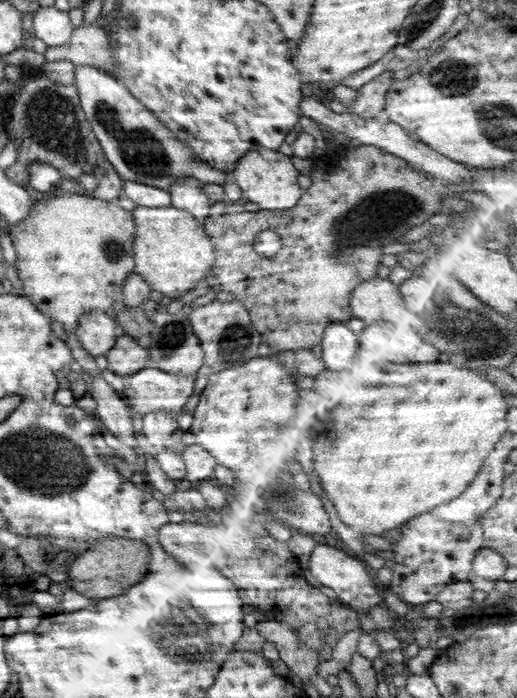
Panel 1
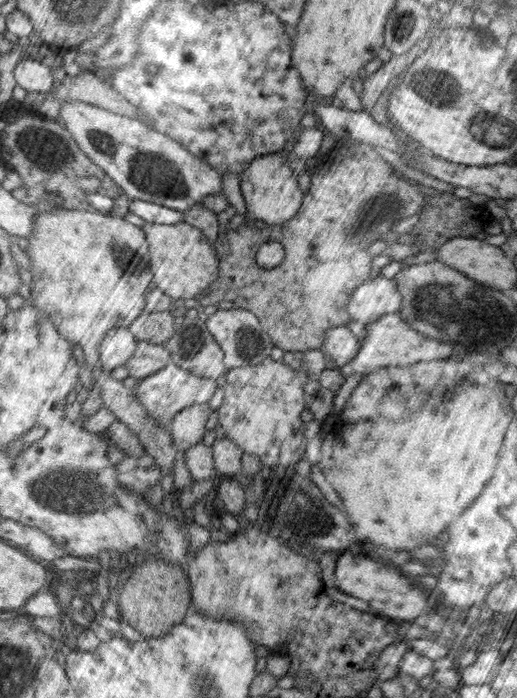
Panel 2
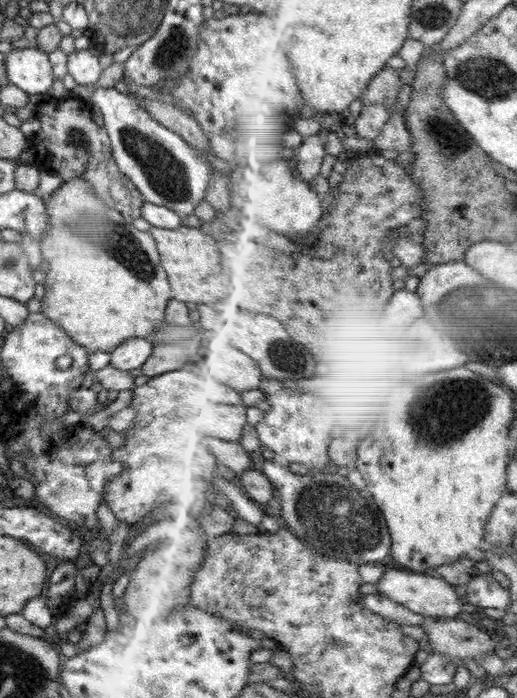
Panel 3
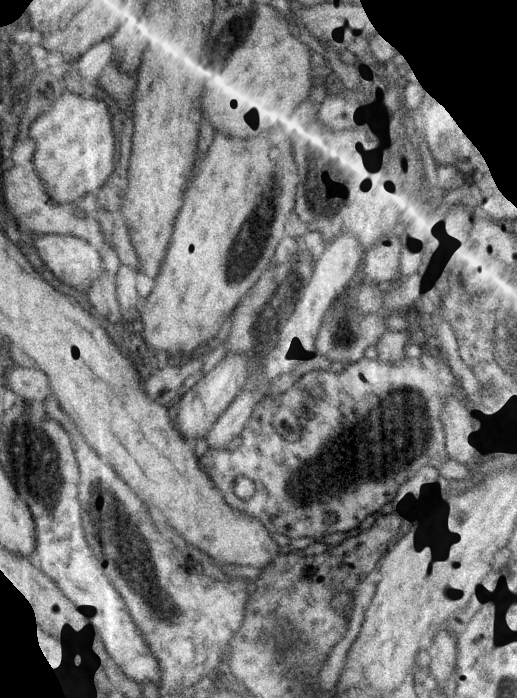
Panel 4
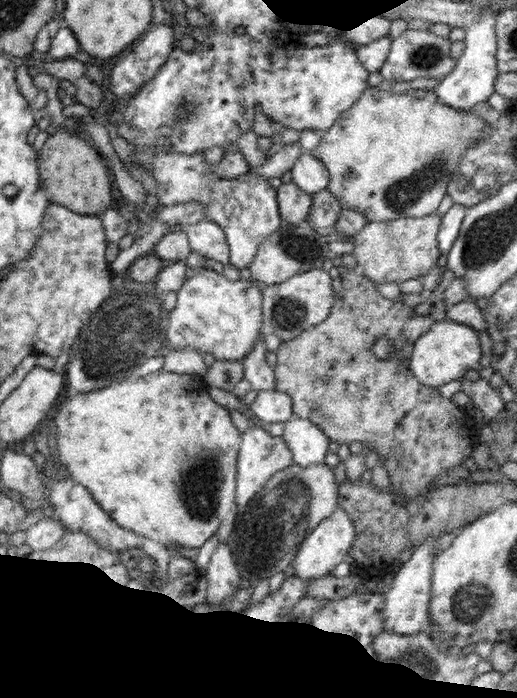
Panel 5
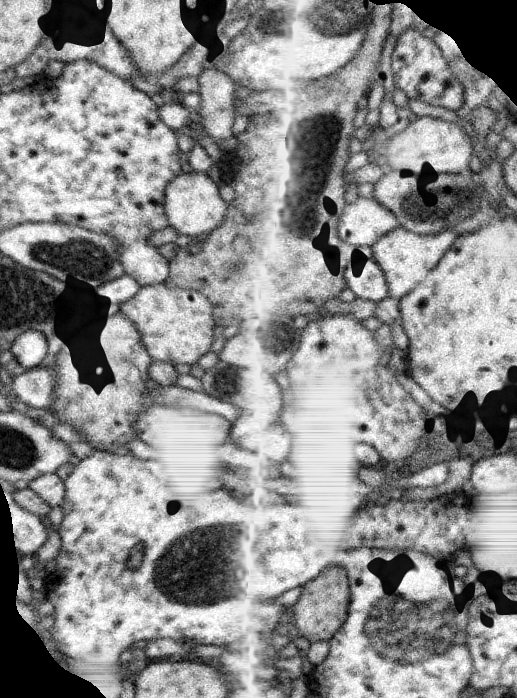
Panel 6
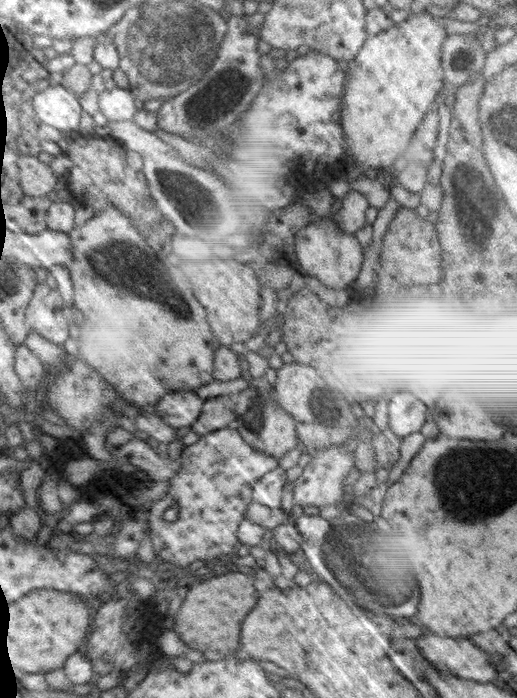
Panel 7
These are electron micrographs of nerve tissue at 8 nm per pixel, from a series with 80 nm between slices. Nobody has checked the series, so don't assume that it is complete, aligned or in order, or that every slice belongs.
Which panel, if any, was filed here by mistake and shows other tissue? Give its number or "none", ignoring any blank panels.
4

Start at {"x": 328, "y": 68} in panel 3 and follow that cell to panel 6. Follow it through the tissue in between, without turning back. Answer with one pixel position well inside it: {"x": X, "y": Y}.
{"x": 150, "y": 10}

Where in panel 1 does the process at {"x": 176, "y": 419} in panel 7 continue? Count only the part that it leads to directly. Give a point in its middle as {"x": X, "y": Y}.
{"x": 96, "y": 331}

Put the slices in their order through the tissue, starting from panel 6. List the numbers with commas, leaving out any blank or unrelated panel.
6, 1, 2, 5, 3, 7

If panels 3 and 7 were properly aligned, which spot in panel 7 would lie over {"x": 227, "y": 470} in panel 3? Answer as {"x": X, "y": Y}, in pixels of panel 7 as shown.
{"x": 268, "y": 531}

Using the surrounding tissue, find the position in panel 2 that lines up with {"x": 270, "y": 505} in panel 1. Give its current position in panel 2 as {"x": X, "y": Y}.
{"x": 286, "y": 518}

